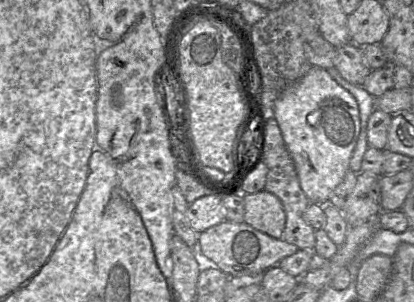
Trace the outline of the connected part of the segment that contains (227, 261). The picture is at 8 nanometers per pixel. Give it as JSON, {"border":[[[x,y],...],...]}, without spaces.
{"border":[[[223,221],[198,235],[198,254],[204,264],[215,265],[229,277],[261,276],[285,257],[299,250],[294,244],[273,238],[245,222]]]}

